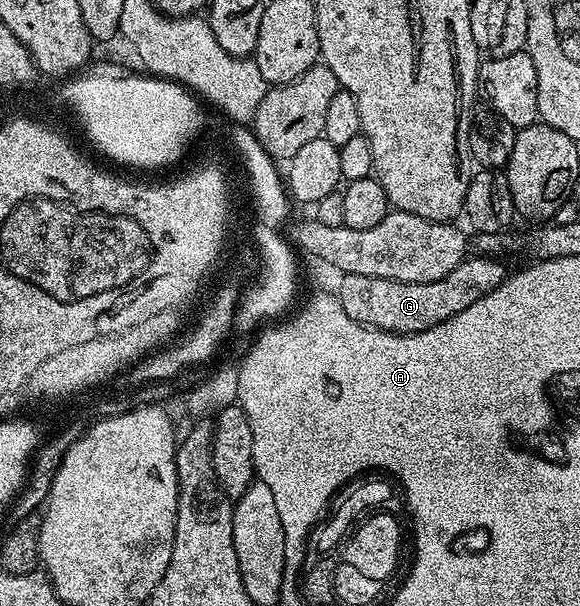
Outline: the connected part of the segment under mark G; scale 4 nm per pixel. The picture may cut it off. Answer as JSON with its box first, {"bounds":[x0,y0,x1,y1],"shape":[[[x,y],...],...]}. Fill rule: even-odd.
{"bounds":[337,255,504,333],"shape":[[[486,255],[468,256],[445,279],[437,279],[433,283],[401,283],[393,279],[373,279],[373,275],[342,274],[338,279],[337,296],[341,307],[345,307],[345,315],[362,325],[372,325],[374,329],[384,329],[386,333],[420,333],[442,321],[448,321],[454,313],[465,311],[469,303],[477,303],[489,291],[503,282],[504,262]]]}

